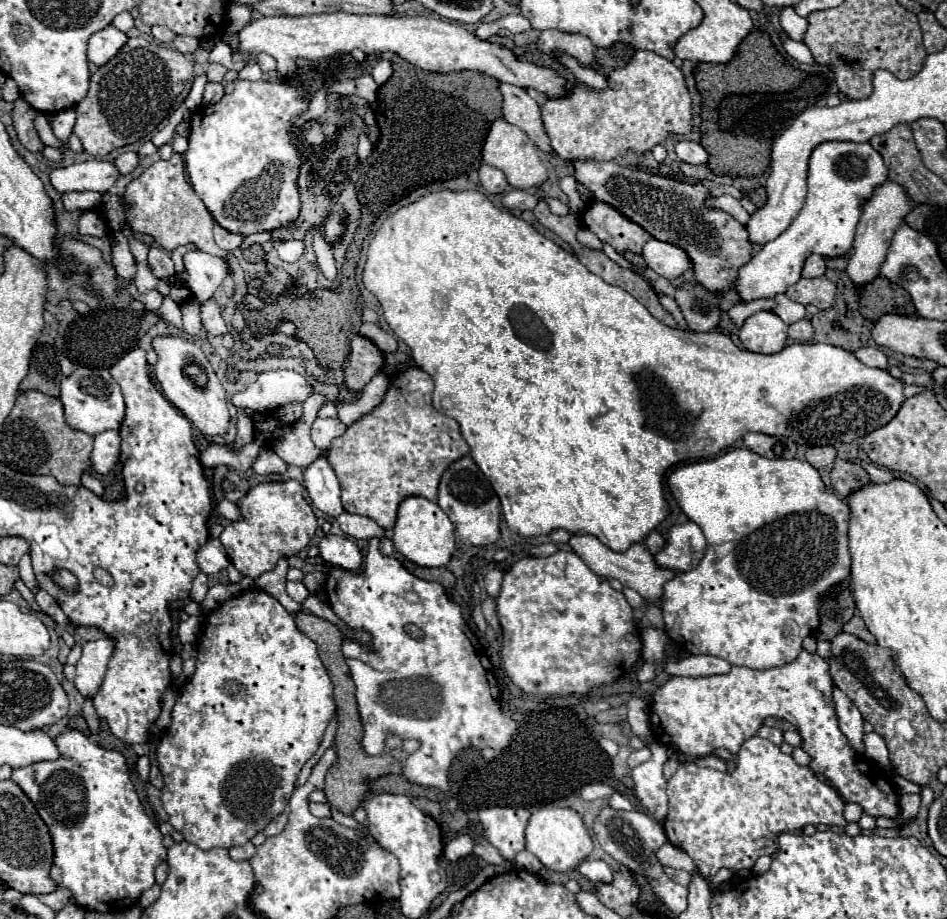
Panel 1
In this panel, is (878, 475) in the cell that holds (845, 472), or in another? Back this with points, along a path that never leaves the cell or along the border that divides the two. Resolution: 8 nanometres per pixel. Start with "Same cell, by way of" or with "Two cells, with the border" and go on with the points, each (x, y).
Two cells, with the border (848, 460), (849, 462), (855, 463), (856, 465), (861, 465), (866, 470), (866, 473), (868, 473), (871, 482)

